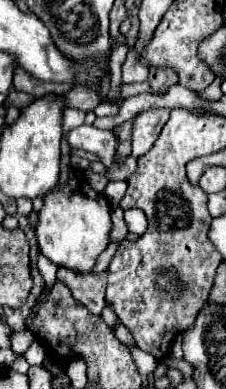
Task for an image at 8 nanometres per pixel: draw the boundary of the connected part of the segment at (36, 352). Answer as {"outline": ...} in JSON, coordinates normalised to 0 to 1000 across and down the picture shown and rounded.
{"outline":[[[155,869],[155,874],[137,879],[137,889],[128,889],[128,900],[111,905],[119,931],[181,941],[190,925],[199,925],[199,915],[208,915],[208,895],[190,889],[190,879],[173,879],[173,869]]]}

